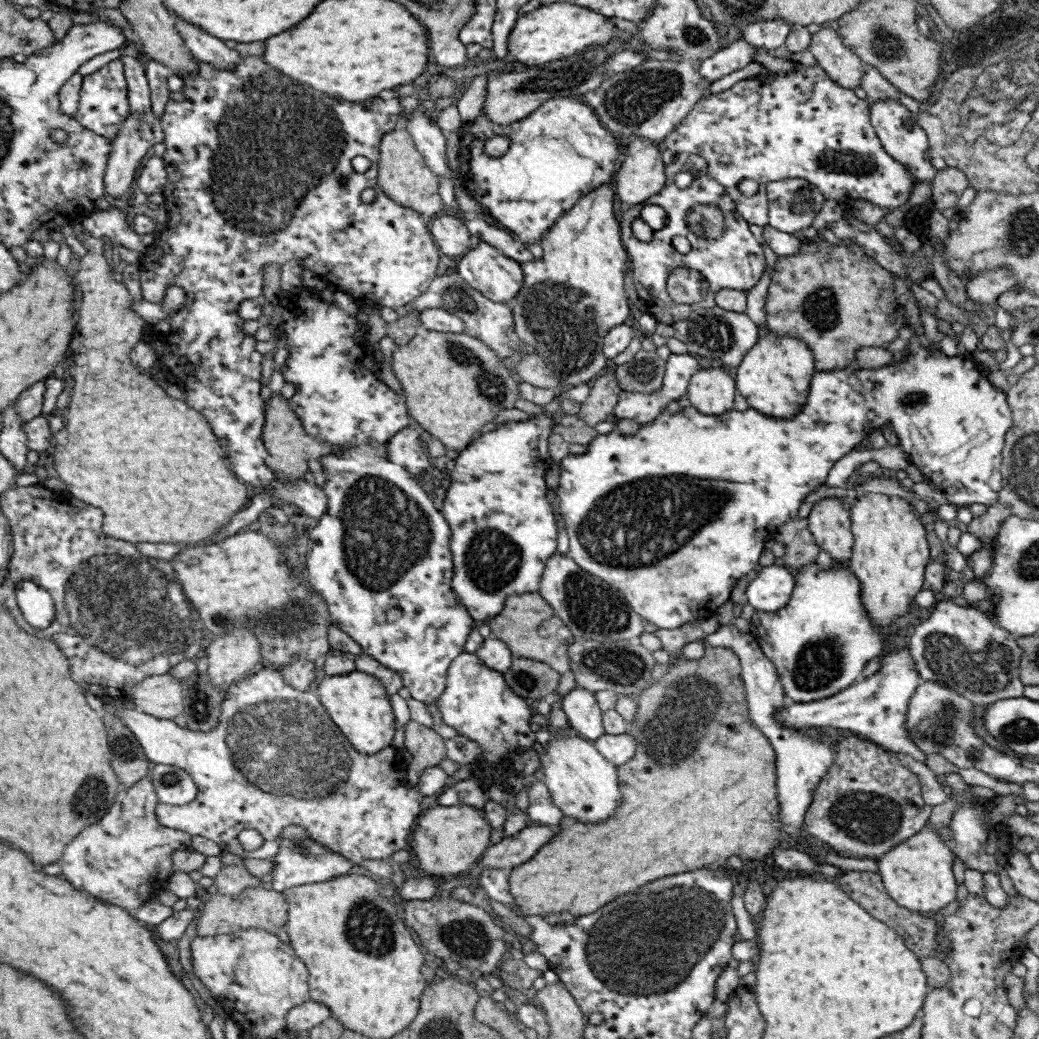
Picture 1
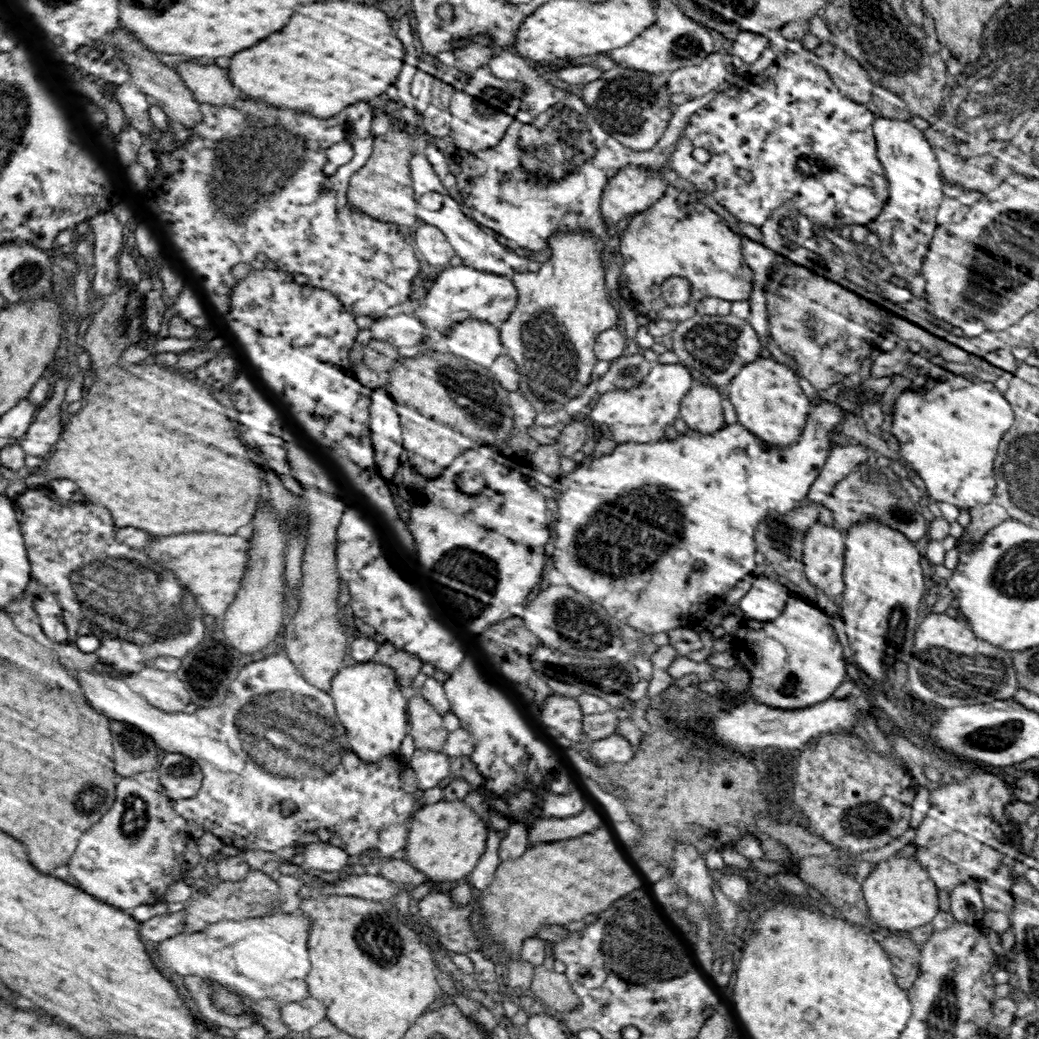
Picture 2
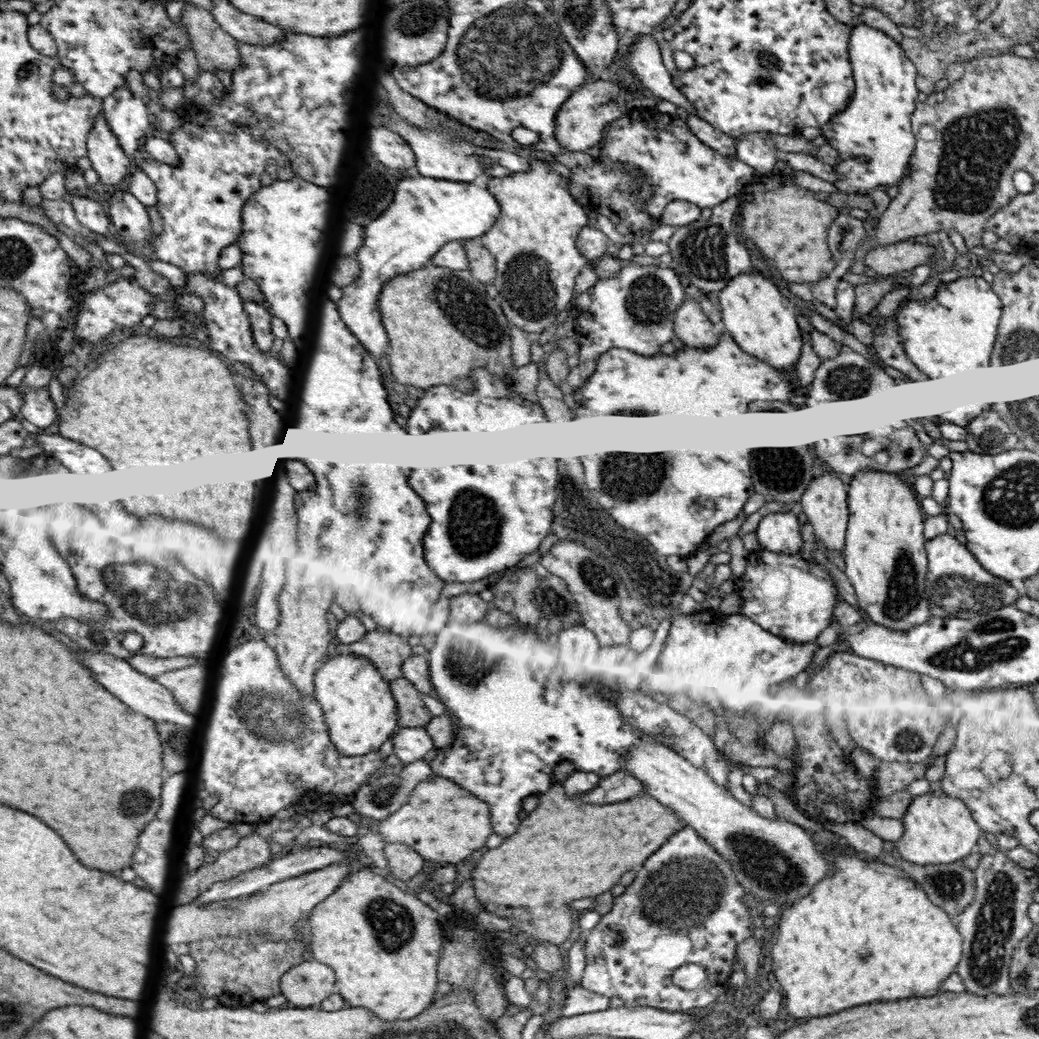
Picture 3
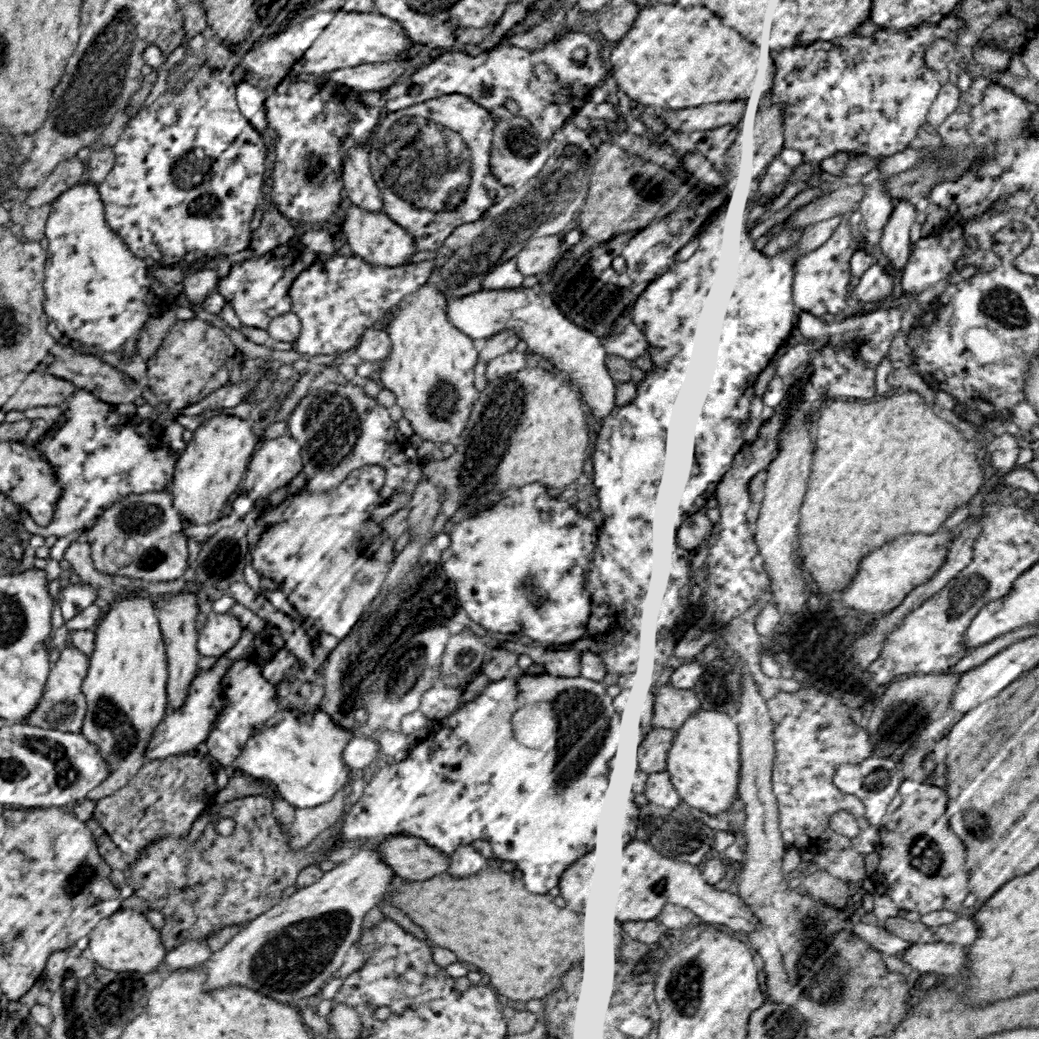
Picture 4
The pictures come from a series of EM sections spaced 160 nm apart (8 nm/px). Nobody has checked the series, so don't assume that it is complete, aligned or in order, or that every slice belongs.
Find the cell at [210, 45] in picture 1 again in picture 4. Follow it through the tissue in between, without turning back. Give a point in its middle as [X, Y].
[710, 117]

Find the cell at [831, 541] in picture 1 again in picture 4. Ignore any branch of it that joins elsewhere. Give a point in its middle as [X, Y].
[177, 619]

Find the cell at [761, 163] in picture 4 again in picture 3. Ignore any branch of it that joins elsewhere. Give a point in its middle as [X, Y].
[215, 51]

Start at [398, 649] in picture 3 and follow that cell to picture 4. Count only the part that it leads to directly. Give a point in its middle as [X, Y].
[671, 705]

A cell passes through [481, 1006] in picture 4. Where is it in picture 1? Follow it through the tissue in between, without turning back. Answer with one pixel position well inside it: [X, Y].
[649, 963]

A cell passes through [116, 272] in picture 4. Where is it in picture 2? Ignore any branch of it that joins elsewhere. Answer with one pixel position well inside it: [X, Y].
[904, 227]

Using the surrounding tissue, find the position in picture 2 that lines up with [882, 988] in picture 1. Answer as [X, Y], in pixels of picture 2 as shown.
[867, 999]

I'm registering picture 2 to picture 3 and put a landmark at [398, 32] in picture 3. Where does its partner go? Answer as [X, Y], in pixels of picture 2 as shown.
[456, 129]

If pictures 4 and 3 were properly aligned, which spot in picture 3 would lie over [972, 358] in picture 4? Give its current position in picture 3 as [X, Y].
[51, 317]

